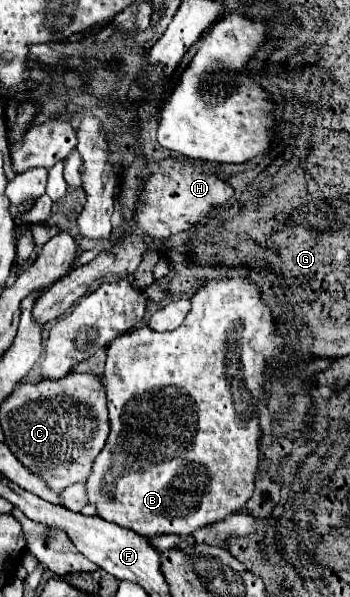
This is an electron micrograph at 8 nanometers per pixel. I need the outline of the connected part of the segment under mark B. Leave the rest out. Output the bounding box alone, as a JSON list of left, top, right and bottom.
[86,277,286,535]

